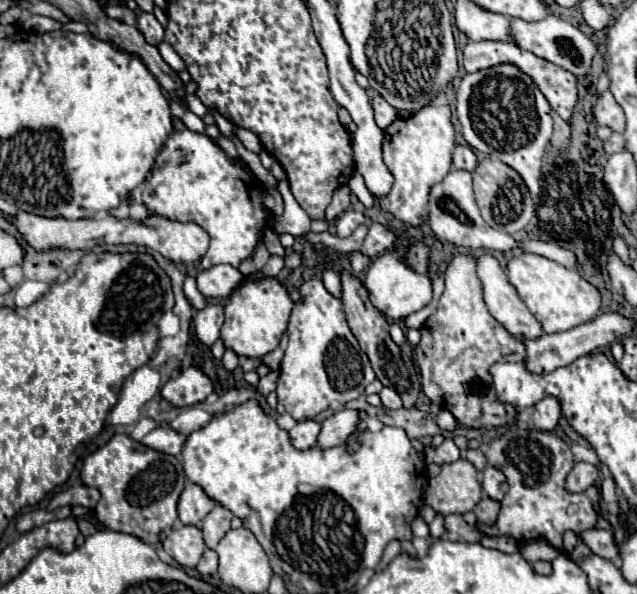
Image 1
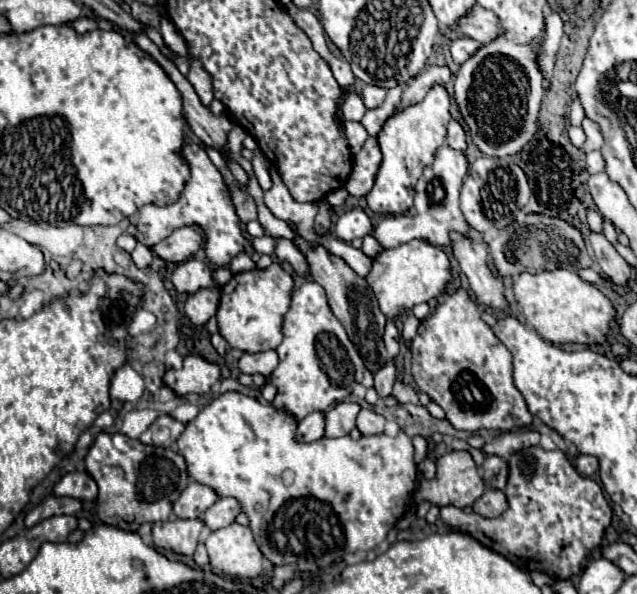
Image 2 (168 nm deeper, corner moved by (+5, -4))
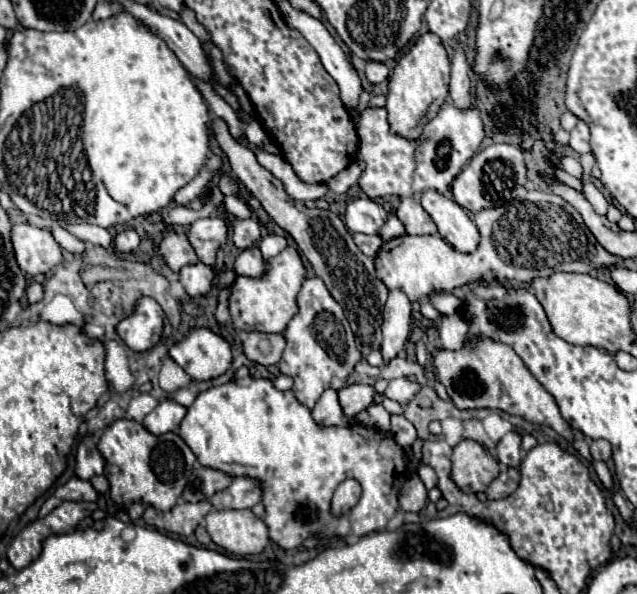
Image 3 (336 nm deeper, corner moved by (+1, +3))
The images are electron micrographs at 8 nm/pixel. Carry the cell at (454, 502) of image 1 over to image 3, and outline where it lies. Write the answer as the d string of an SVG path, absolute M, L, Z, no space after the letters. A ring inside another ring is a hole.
M465 439L453 447L451 479L469 493L485 493L489 483L499 475L499 461L477 441Z

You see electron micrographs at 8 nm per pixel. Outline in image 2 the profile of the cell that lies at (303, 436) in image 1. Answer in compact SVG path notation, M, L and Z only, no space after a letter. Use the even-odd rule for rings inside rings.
M313 412L313 414L305 416L297 424L295 440L297 442L313 442L313 440L319 440L319 438L323 438L323 428L325 428L325 416L321 412Z

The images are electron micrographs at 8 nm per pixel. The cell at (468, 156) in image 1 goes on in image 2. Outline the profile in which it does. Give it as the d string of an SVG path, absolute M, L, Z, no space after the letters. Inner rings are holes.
M451 120L451 122L449 122L449 128L447 128L447 144L449 144L453 150L461 152L461 154L465 154L465 150L467 150L465 130L463 130L461 124L455 122L455 120Z

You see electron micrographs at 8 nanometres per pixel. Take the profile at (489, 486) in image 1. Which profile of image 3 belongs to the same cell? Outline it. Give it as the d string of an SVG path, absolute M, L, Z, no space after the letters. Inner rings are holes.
M509 431L499 443L497 443L497 459L505 467L519 467L521 463L521 435L517 431Z

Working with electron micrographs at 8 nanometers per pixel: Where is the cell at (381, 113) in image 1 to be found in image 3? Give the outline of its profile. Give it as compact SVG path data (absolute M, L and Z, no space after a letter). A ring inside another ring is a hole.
M367 61L365 75L371 83L383 83L389 77L389 67L385 63L379 63L379 61Z

